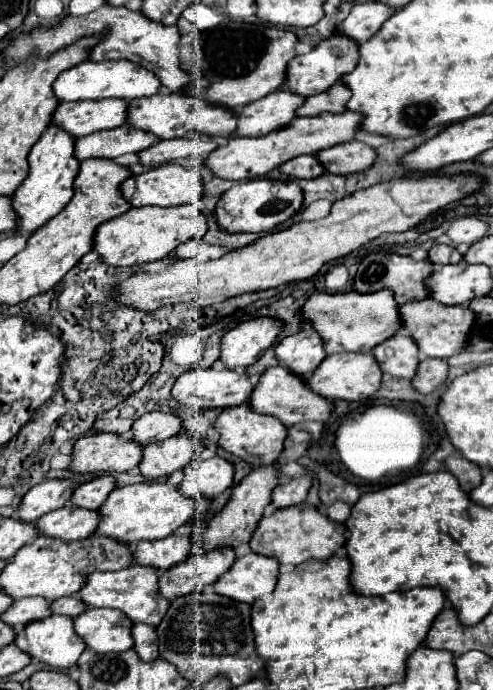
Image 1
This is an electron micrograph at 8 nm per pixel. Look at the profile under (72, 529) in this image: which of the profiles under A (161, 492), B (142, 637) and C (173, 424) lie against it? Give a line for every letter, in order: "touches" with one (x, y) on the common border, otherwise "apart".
A: touches (96, 523)
B: apart
C: apart

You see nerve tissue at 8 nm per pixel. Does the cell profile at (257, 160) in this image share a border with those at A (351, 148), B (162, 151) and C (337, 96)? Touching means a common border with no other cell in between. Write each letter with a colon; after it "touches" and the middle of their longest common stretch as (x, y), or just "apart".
A: touches (333, 145)
B: touches (213, 150)
C: touches (321, 113)

